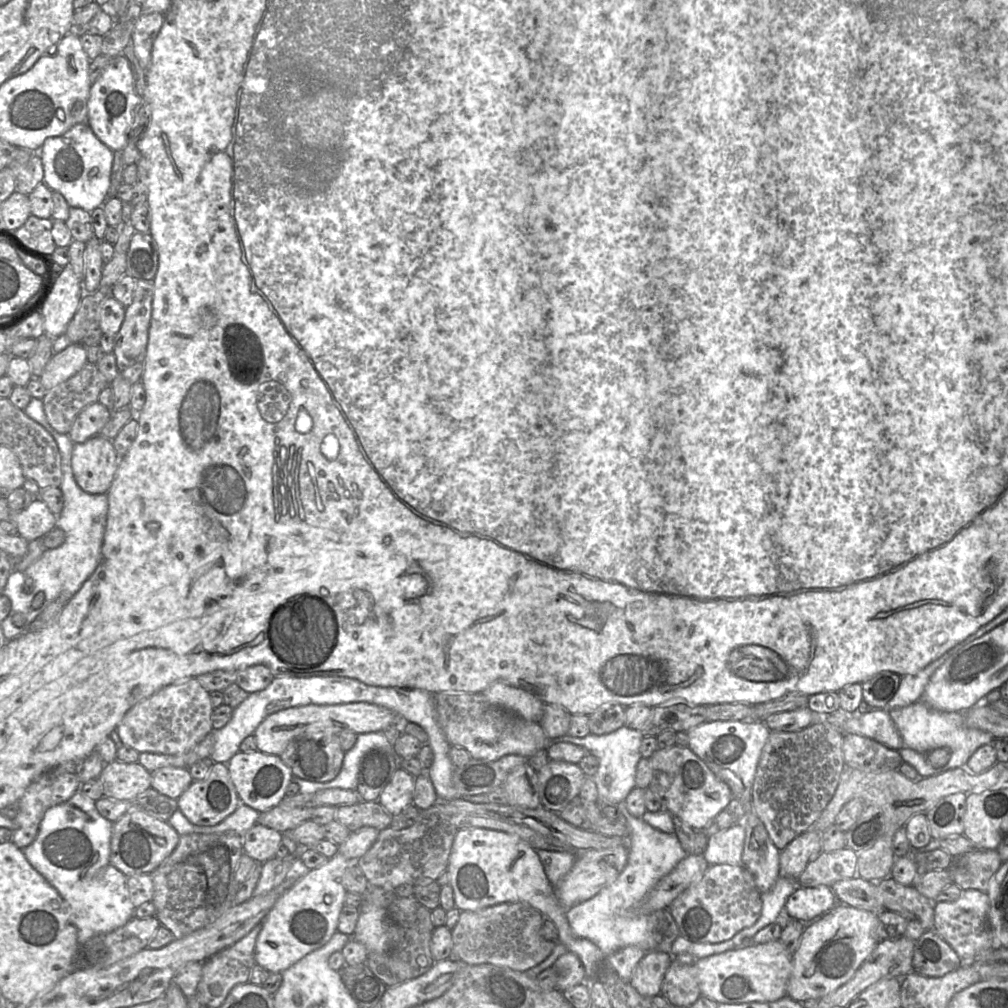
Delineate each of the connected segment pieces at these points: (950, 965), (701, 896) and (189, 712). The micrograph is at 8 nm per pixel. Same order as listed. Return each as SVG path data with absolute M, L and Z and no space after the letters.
M926 930L914 941L913 971L927 977L940 977L962 964L956 951L934 930Z
M716 864L710 865L702 878L677 896L668 909L677 924L678 936L695 943L713 944L729 940L742 929L752 926L761 915L762 898L752 874L744 866Z
M196 678L184 679L161 688L148 698L132 706L117 724L122 744L138 753L181 755L200 743L213 731L210 695Z

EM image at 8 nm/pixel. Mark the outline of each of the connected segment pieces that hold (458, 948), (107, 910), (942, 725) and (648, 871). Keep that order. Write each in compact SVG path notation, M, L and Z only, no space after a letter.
M505 902L476 911L461 911L457 924L451 930L453 954L462 964L494 965L527 971L543 962L558 944L541 936L544 920L537 909L521 902Z
M77 791L68 801L49 808L40 824L34 841L24 848L23 854L30 865L53 886L69 905L78 929L78 943L112 932L134 917L135 906L126 887L126 876L110 864L110 840L113 823L102 817L95 801Z
M919 700L906 707L890 710L888 714L901 736L904 747L921 754L927 754L937 748L949 748L951 757L947 770L965 767L969 757L979 747L994 744L995 738L992 734L966 726L965 712L939 711Z
M624 804L616 806L630 830L627 864L614 882L592 898L566 910L566 918L573 933L590 940L606 956L627 946L638 946L645 952L656 949L656 915L640 914L636 907L658 881L687 856L674 834L655 830L642 819L631 816Z

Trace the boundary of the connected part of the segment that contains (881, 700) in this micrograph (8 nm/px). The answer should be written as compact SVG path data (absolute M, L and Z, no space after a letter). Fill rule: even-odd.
M882 671L867 677L859 682L860 701L875 709L885 708L898 690L900 679L900 675L891 671Z

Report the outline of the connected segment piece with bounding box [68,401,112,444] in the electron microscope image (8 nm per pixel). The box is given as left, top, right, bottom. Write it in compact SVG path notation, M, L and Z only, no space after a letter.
M98 401L87 406L75 419L68 434L74 444L98 435L110 418L111 411Z

